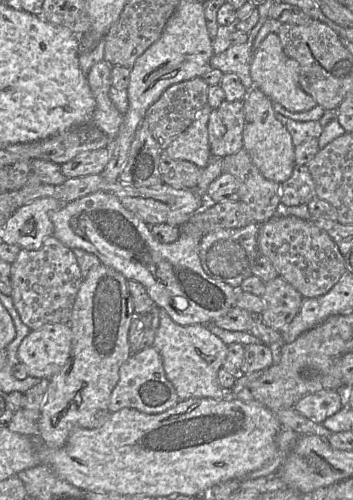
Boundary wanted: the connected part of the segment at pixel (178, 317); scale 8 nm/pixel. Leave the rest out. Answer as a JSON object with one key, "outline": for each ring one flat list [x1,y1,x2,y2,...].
{"outline":[[95,192,64,204,51,216,53,236,69,247,83,249,96,255,102,264,121,273,127,280,141,283,157,307,164,309,174,322,187,326,213,324,236,306,236,289,227,283,211,278,203,269,199,251,205,236,192,222,181,226,177,241,164,244,156,240,151,227,137,215,125,208,116,196,107,192]]}

